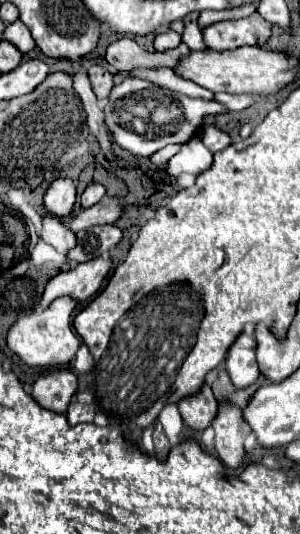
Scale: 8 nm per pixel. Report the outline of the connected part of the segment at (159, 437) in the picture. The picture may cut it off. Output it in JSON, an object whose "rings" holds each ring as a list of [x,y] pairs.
{"rings":[[[159,422],[155,424],[155,430],[153,430],[153,442],[155,442],[155,456],[161,458],[161,460],[167,458],[167,454],[171,450],[171,444],[169,444],[169,440],[163,432],[163,426]]]}

